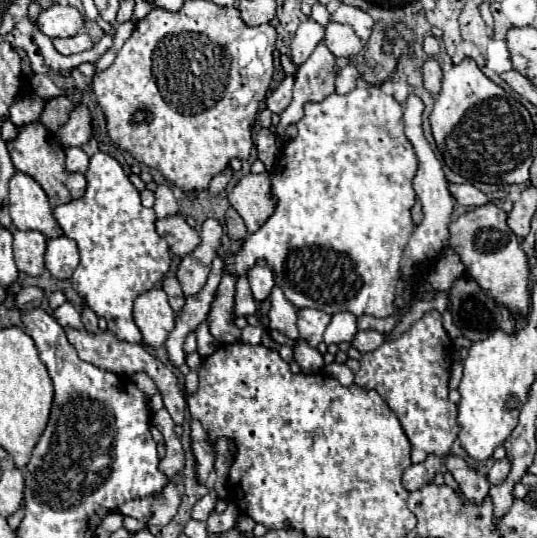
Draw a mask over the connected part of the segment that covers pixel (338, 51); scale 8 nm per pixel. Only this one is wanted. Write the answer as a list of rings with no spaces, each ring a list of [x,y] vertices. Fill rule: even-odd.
[[[328,23],[326,25],[324,45],[336,57],[354,57],[364,49],[364,43],[356,37],[354,29],[350,25],[342,25],[342,23]]]

